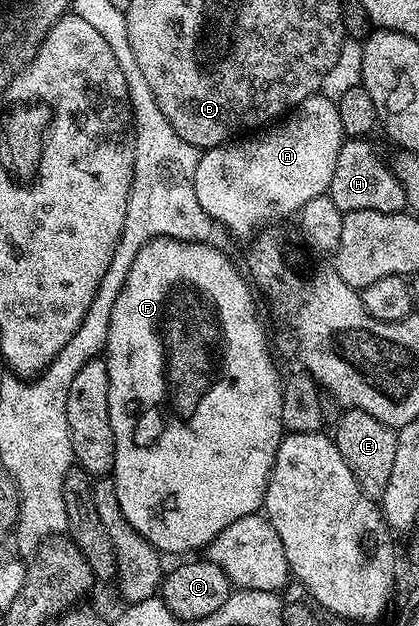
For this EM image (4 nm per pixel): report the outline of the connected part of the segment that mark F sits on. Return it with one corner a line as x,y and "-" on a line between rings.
170,237
152,239
150,243
142,245
135,257
135,261
131,261
131,269
127,273
127,277
121,286
119,297
115,297
115,305
111,309
111,325
107,329
107,341
105,342
103,352
103,358
107,365
107,377
109,378
107,405
111,413
111,433
115,437
115,461
113,462
111,478
114,481
123,515
125,515
127,521
135,527
138,533
160,553
166,553
166,551
193,551
196,547
201,547
201,549
208,548
209,542
219,533
223,533
223,529
227,529
227,525
239,521
239,517
258,514
265,502
265,491
269,487
269,475
273,472
273,462
283,438
283,428
281,425
281,385
283,379
280,374
277,376
277,367
273,364
272,353
269,352
269,339
265,336
265,327
261,324
260,317
257,316
257,303
253,300
253,297
255,298
254,292
251,290
246,276
241,271
240,273
237,272
236,265
217,248
217,245
194,243
188,239
172,239

